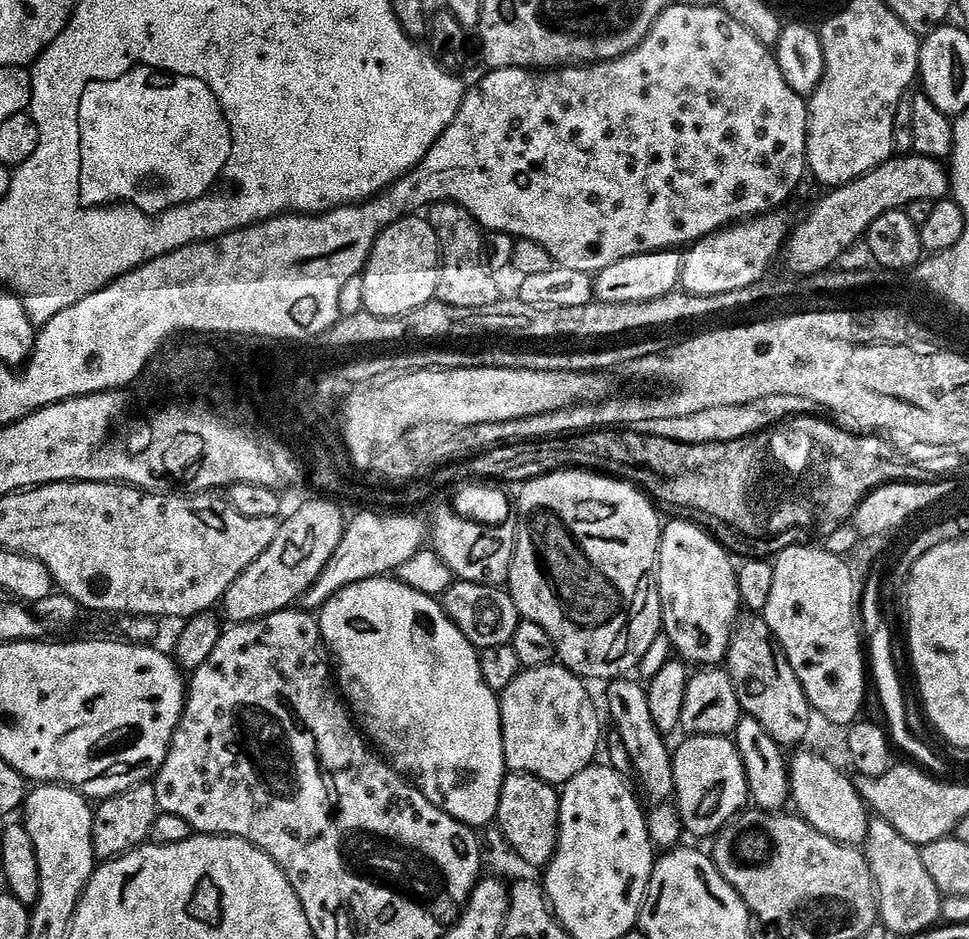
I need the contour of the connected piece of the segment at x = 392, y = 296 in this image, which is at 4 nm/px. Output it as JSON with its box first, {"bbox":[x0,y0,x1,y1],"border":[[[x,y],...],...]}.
{"bbox":[362,215,440,318],"border":[[[409,215],[380,233],[380,237],[376,239],[376,245],[368,256],[368,264],[362,273],[364,277],[364,285],[362,286],[364,311],[382,318],[394,318],[395,316],[410,314],[414,310],[418,310],[418,306],[426,306],[426,302],[436,299],[439,273],[440,243],[430,226],[430,222],[419,215]]]}

